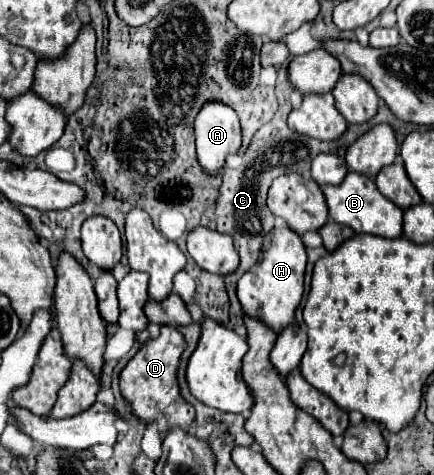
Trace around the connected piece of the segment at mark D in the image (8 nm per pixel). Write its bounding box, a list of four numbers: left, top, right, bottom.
[120,325,194,433]

